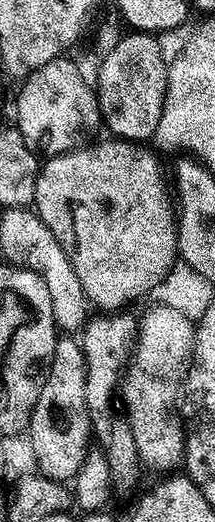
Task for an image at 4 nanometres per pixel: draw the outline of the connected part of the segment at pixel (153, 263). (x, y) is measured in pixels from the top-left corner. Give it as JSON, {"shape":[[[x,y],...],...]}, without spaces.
{"shape":[[[104,137],[101,143],[89,142],[87,145],[81,145],[75,151],[68,151],[64,155],[53,155],[43,160],[40,168],[40,176],[36,182],[36,202],[34,211],[39,215],[47,229],[50,229],[58,244],[65,251],[70,265],[78,275],[78,280],[82,283],[87,302],[93,307],[104,313],[116,313],[127,303],[132,303],[135,299],[140,299],[144,294],[146,296],[152,293],[155,287],[168,273],[178,260],[176,249],[176,221],[178,218],[177,208],[174,206],[174,195],[170,190],[170,183],[164,180],[164,167],[156,160],[156,155],[152,151],[147,151],[147,146],[131,142],[127,139],[118,139],[115,137]]]}

